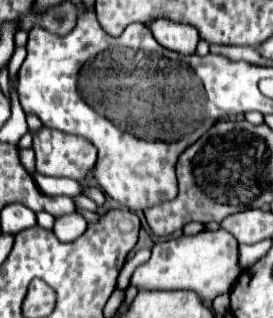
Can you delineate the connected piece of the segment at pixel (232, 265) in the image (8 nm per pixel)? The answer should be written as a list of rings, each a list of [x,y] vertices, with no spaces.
[[[219,229],[157,243],[151,259],[135,269],[131,283],[139,289],[191,289],[201,299],[215,299],[221,293],[229,293],[237,277],[237,239],[225,229]]]

